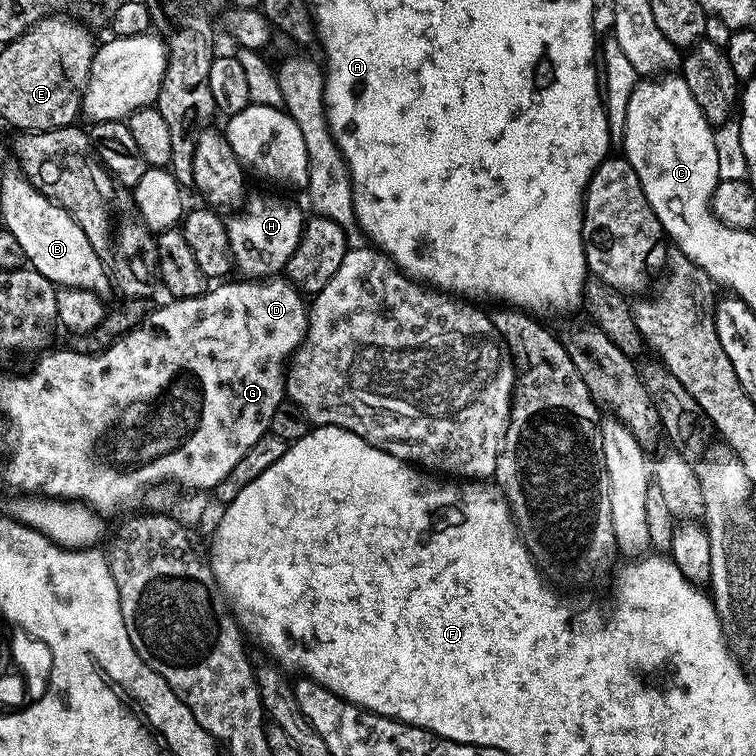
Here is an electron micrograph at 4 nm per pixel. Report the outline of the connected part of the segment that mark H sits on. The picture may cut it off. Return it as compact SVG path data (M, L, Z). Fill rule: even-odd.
M256 192L245 202L241 212L227 217L226 223L235 271L240 271L244 278L272 278L287 269L290 258L299 247L306 215L298 205L280 196L263 196Z

